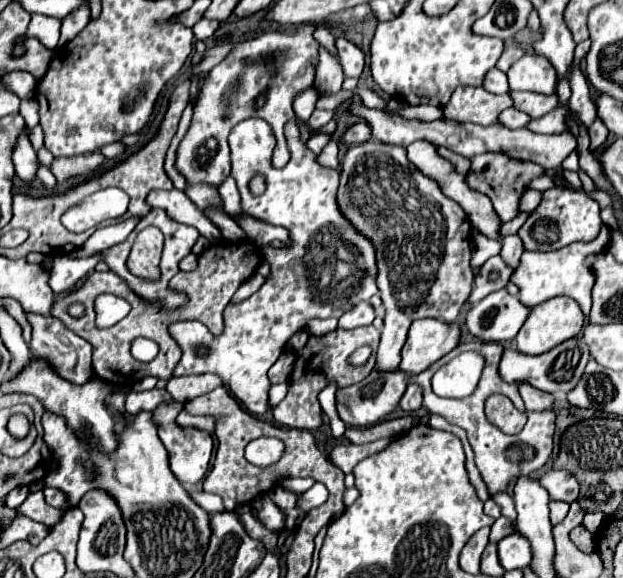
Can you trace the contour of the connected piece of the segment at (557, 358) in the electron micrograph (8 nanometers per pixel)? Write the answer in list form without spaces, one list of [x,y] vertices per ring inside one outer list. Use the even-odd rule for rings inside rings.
[[[580,338],[564,340],[556,348],[548,350],[544,354],[538,354],[538,356],[528,356],[528,354],[514,350],[514,348],[504,348],[498,372],[500,372],[500,378],[506,382],[518,382],[518,384],[526,382],[526,384],[532,384],[534,388],[544,390],[544,392],[570,392],[578,384],[578,380],[582,378],[588,358],[590,358],[588,346]]]

